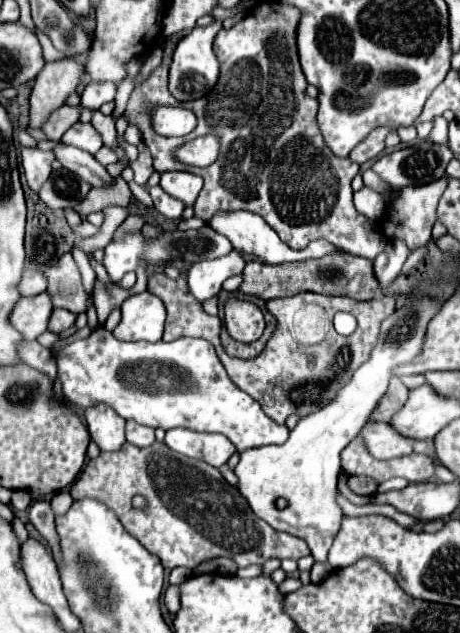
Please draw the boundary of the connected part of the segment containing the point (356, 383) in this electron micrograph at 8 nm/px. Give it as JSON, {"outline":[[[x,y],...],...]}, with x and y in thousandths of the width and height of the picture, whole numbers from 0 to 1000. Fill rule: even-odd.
{"outline":[[[885,474],[876,487],[828,512],[828,531],[807,566],[767,591],[763,603],[733,619],[733,629],[715,635],[715,641],[654,660],[620,701],[524,714],[524,727],[507,746],[520,758],[515,771],[546,806],[593,837],[659,847],[689,888],[711,885],[711,872],[746,821],[746,806],[733,796],[737,717],[780,686],[785,673],[793,673],[811,645],[837,622],[841,603],[854,594],[854,578],[889,572],[889,566],[902,566],[915,556],[924,515],[950,490],[954,480],[946,474]],[[607,790],[620,790],[620,796],[602,796]]]}

